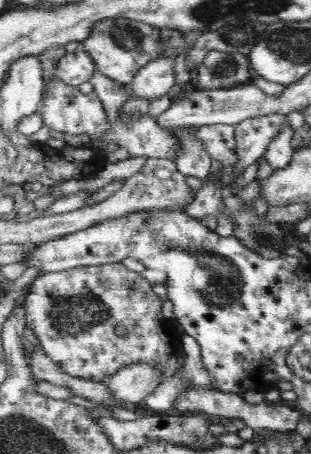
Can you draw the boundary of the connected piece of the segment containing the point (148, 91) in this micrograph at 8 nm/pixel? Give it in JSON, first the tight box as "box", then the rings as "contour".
{"box":[127,59,176,99],"contour":[[[158,59],[136,72],[127,85],[130,97],[146,97],[154,99],[168,94],[176,83],[173,59]]]}

